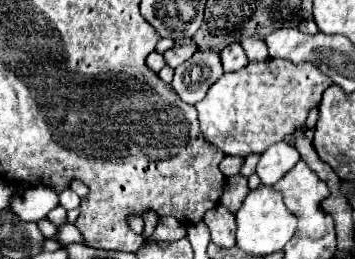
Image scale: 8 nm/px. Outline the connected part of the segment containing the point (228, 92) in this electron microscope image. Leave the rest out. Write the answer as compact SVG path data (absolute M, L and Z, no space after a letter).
M277 58L249 62L239 72L223 74L209 88L203 102L195 104L201 132L207 142L225 154L247 156L251 152L263 152L267 146L281 142L301 128L307 112L319 104L321 92L331 84L331 78L323 76L311 62L293 64Z

